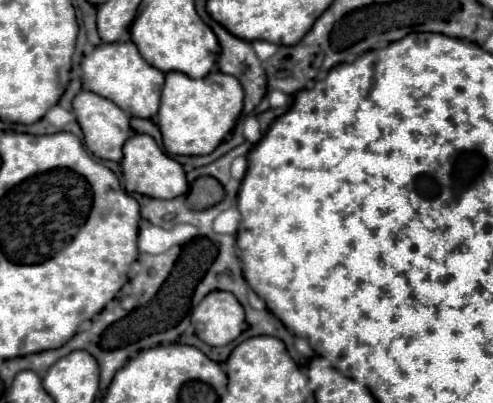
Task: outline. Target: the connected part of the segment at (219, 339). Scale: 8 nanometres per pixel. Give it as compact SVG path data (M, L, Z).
M210 292L194 310L196 336L208 346L226 346L242 334L244 310L230 292Z

